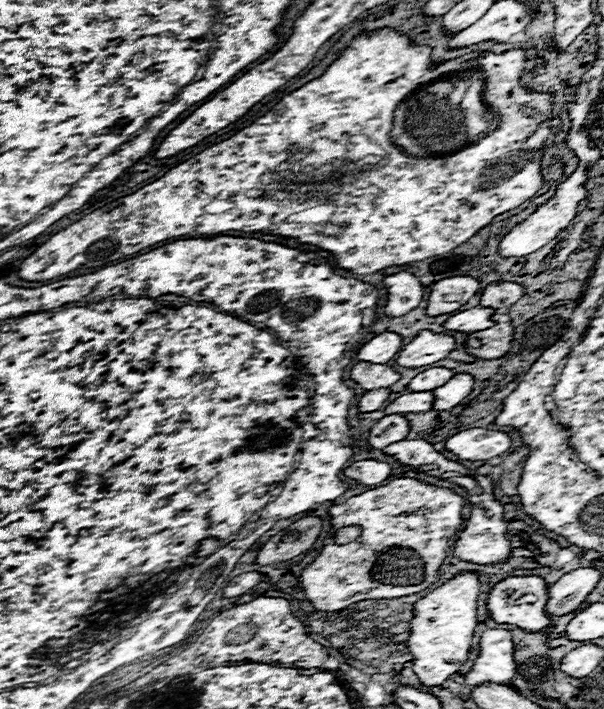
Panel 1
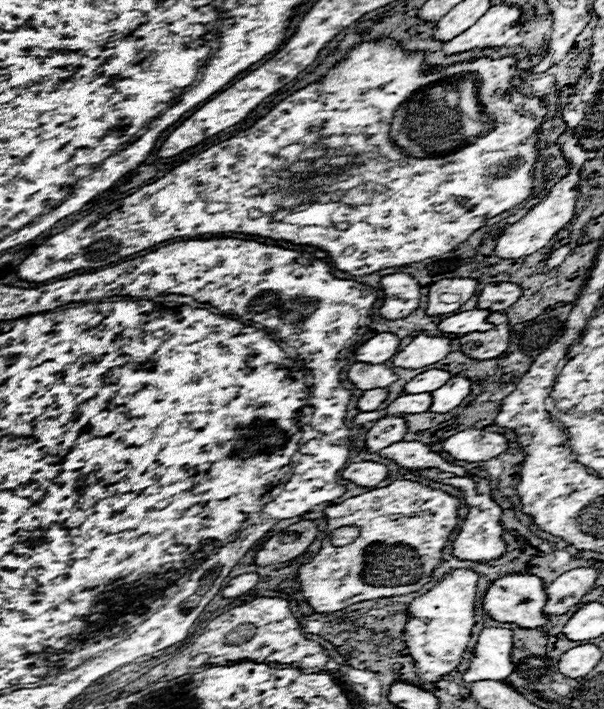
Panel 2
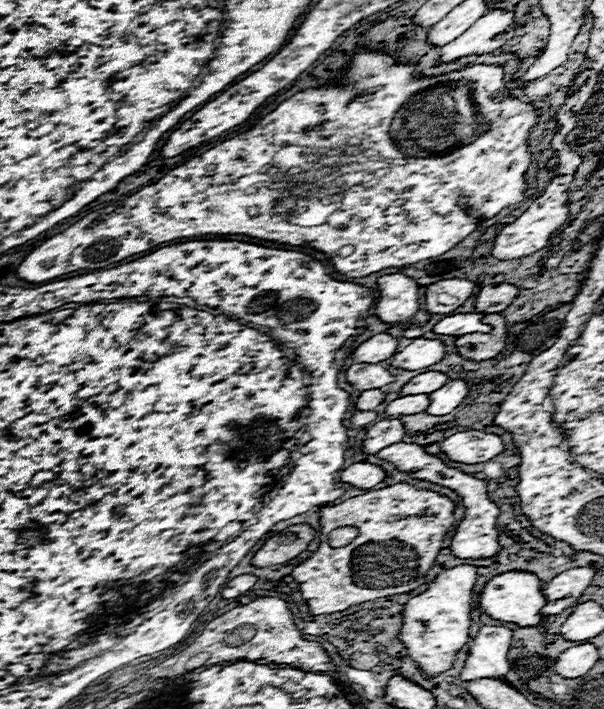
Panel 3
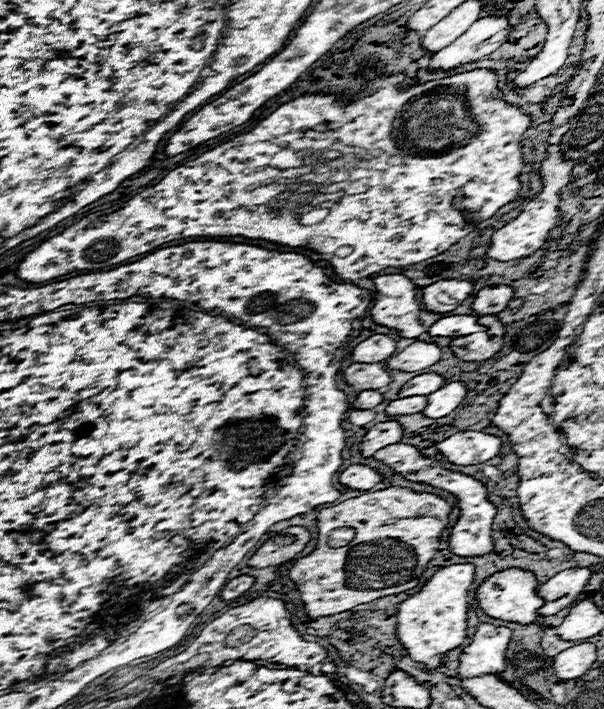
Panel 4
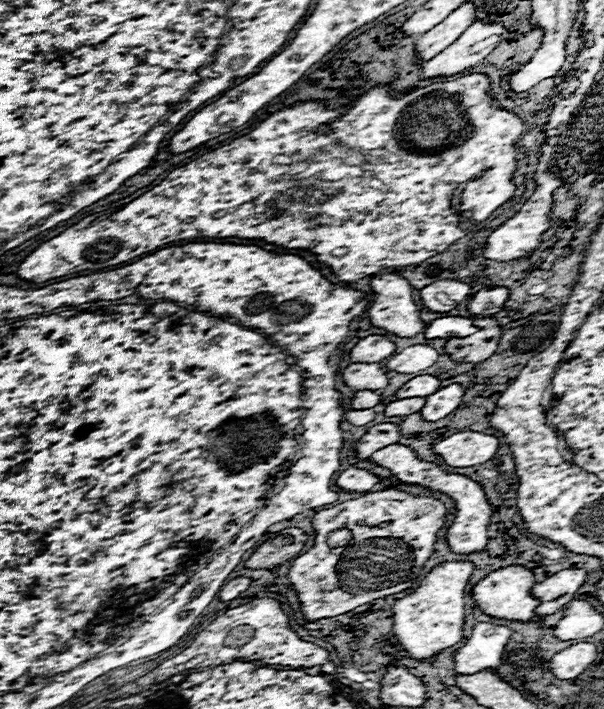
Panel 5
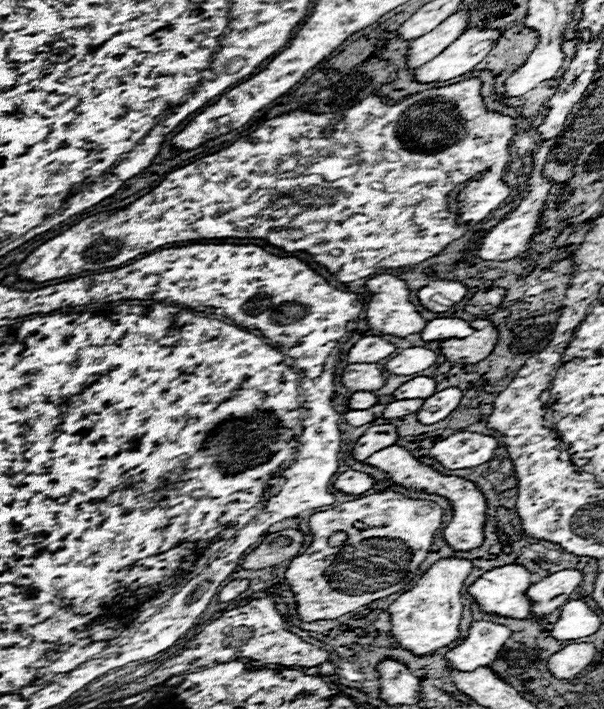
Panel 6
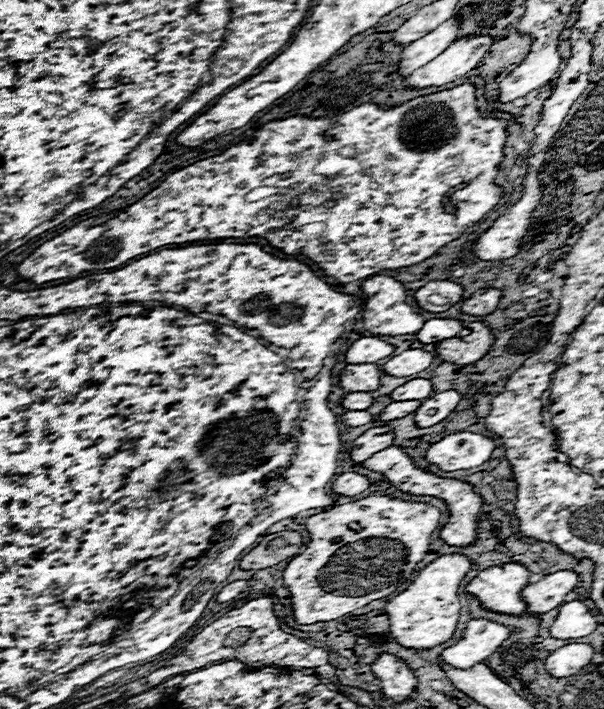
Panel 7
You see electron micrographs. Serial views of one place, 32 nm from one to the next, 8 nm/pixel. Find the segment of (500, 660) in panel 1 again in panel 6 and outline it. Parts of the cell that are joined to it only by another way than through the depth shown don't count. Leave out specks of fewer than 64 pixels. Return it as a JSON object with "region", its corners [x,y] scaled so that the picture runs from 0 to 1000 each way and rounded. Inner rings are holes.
{"region":[[[791,874],[778,883],[778,894],[755,914],[748,914],[738,928],[745,931],[748,942],[762,948],[785,948],[795,939],[811,942],[844,894],[848,889],[838,883]]]}

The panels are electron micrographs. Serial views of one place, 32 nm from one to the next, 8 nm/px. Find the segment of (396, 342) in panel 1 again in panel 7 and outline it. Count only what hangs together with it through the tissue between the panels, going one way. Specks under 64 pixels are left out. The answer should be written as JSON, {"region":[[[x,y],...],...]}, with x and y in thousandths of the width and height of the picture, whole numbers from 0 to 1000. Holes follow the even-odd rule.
{"region":[[[603,474],[589,480],[576,496],[573,511],[576,513],[603,513],[603,511],[626,511],[652,496],[652,488],[636,482],[629,474]]]}

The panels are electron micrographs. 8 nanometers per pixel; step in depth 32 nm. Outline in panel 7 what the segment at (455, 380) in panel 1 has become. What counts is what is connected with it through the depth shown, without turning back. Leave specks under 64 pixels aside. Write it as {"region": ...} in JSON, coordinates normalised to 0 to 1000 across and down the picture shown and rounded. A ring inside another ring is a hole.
{"region":[[[738,550],[705,561],[702,570],[689,578],[689,598],[705,604],[732,595],[758,573],[762,561],[765,556],[758,550]]]}

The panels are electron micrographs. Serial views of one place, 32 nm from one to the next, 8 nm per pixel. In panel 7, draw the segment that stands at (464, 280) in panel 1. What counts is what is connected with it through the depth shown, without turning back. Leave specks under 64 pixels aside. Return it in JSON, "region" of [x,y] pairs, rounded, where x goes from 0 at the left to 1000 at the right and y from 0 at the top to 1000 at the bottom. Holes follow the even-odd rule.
{"region":[[[719,395],[699,403],[685,420],[709,440],[735,440],[765,423],[768,406],[748,395]]]}

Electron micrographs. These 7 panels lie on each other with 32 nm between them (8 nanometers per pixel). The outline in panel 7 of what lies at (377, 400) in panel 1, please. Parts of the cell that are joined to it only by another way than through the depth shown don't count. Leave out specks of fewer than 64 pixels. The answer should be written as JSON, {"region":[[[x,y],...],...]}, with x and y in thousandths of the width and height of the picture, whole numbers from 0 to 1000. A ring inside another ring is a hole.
{"region":[[[583,553],[583,556],[570,559],[566,573],[573,578],[606,578],[616,573],[616,567],[619,567],[619,561],[609,553]]]}

